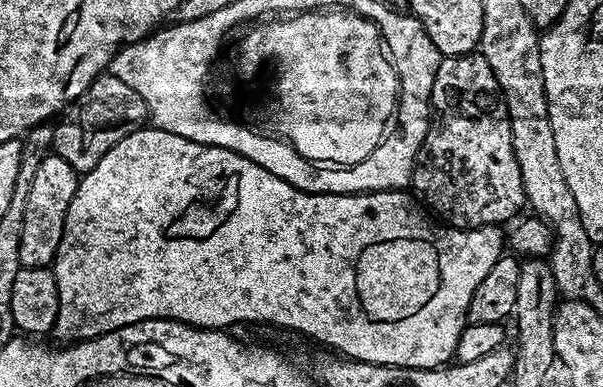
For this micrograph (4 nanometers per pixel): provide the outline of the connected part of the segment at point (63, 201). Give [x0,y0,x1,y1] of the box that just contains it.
[20,154,80,268]

